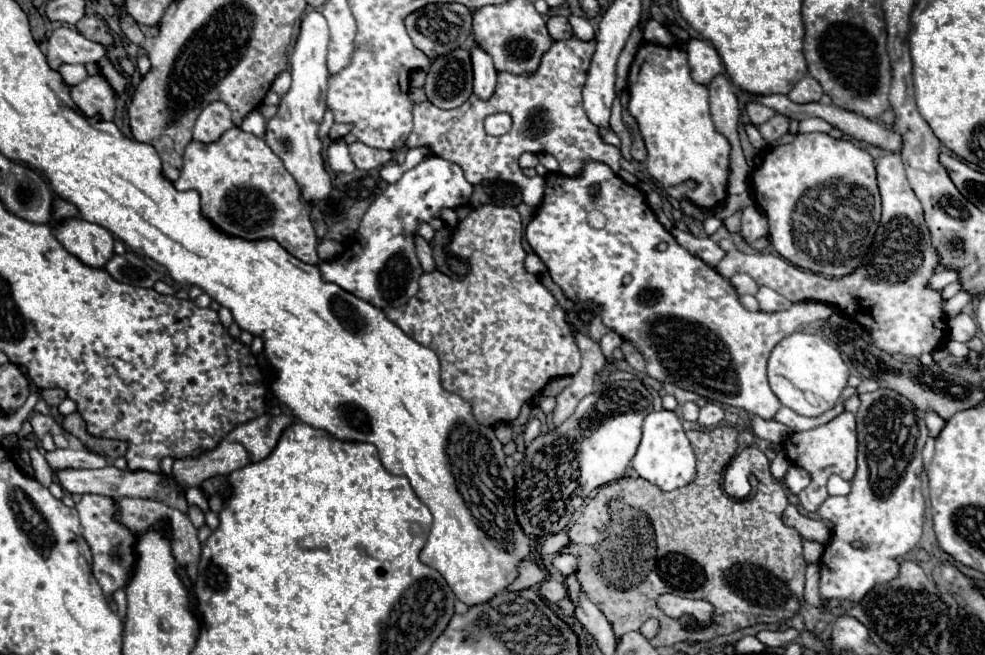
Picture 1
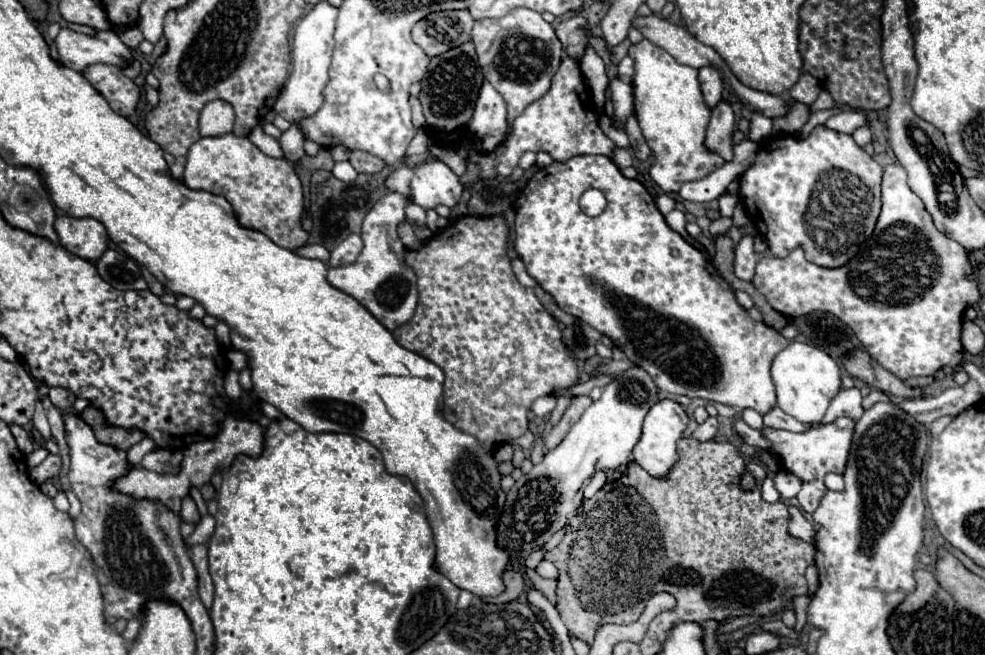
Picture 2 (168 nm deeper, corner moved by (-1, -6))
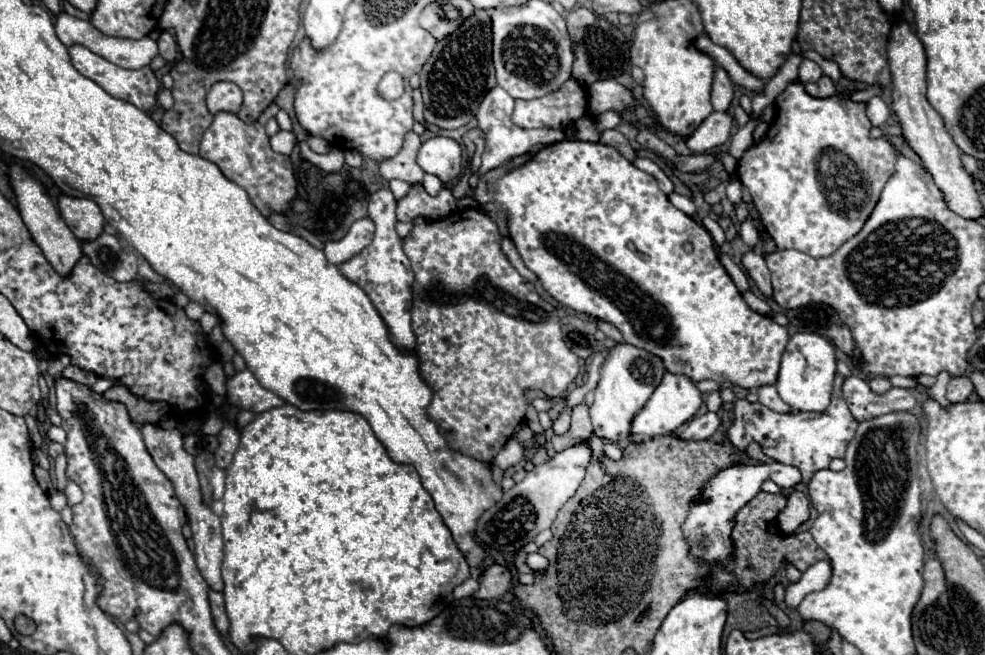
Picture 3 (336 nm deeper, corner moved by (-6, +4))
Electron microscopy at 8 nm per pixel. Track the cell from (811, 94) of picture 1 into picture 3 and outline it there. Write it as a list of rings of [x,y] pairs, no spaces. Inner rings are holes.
[[[802,60],[802,64],[800,64],[800,72],[798,72],[798,78],[800,78],[800,82],[816,82],[818,78],[822,76],[822,70],[820,70],[820,66],[816,64],[816,62],[812,62],[812,60]]]

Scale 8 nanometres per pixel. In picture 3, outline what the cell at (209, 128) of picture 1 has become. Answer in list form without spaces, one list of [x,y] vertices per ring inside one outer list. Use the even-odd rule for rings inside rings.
[[[216,82],[208,90],[206,104],[212,114],[216,114],[216,112],[236,114],[242,106],[242,90],[234,82]]]

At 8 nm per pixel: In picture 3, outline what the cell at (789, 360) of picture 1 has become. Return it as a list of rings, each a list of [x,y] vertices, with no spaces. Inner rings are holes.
[[[794,334],[782,354],[780,372],[776,378],[776,388],[780,398],[800,412],[824,412],[830,404],[832,384],[836,376],[836,354],[828,338],[820,334]]]

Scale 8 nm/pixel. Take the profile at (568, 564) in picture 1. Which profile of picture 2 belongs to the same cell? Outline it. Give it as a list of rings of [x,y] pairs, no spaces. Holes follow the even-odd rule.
[[[543,560],[535,570],[537,570],[537,574],[543,576],[543,578],[553,578],[553,580],[559,578],[559,570],[557,570],[555,564],[549,562],[549,560]]]

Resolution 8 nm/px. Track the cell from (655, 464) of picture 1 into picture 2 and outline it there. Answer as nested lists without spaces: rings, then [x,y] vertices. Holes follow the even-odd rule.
[[[661,400],[657,402],[649,414],[645,416],[643,422],[643,434],[641,440],[637,442],[635,450],[633,450],[633,460],[651,476],[655,478],[667,478],[671,474],[671,468],[675,466],[675,462],[679,460],[677,454],[677,440],[683,436],[683,430],[687,428],[689,418],[685,414],[685,410],[681,408],[681,404],[673,402],[673,400]]]

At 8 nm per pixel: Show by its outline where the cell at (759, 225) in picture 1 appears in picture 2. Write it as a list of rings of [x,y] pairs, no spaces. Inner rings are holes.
[[[745,234],[739,244],[735,246],[735,260],[733,260],[733,268],[735,268],[735,276],[741,280],[751,280],[755,274],[755,264],[757,264],[757,254],[753,250],[753,234]]]

